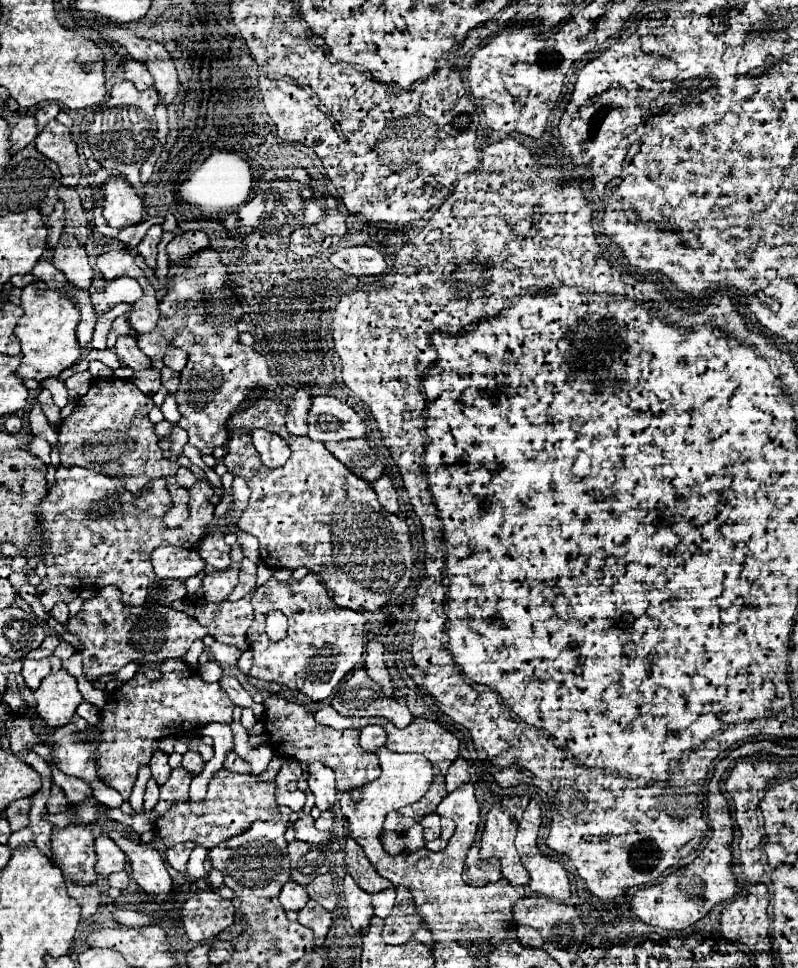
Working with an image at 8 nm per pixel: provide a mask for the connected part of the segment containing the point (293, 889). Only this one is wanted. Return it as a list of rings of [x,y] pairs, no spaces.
[[[288,881],[288,883],[284,883],[284,887],[278,895],[278,901],[282,903],[282,907],[286,911],[290,911],[290,909],[300,911],[306,905],[308,895],[306,895],[306,889],[302,885],[298,885],[296,881]]]

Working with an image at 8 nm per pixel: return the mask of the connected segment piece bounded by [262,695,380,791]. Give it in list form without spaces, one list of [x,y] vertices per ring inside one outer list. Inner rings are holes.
[[[268,695],[264,705],[264,733],[268,737],[268,745],[272,751],[278,755],[284,755],[288,759],[300,761],[300,763],[324,763],[336,773],[336,787],[338,791],[350,791],[354,787],[366,785],[374,781],[380,775],[380,765],[378,757],[374,753],[368,753],[360,747],[358,735],[360,731],[356,729],[346,729],[346,731],[336,731],[332,727],[324,727],[314,721],[314,715],[298,703],[290,703],[284,697],[278,695]]]

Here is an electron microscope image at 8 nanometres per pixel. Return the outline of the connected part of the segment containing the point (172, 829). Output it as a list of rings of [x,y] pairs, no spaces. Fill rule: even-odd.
[[[220,769],[210,785],[204,803],[176,803],[172,805],[156,823],[158,837],[164,841],[166,847],[174,847],[178,843],[200,843],[206,849],[218,845],[224,839],[230,839],[238,835],[240,831],[246,831],[256,819],[270,819],[274,813],[278,813],[278,803],[274,801],[274,783],[258,783],[254,775],[240,775],[232,773],[228,769]]]

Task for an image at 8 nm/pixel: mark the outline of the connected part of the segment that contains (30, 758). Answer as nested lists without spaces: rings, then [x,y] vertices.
[[[28,751],[26,753],[26,757],[24,757],[24,761],[30,765],[30,767],[34,767],[38,773],[40,773],[40,777],[42,777],[42,795],[46,795],[48,793],[48,787],[52,785],[52,773],[50,773],[50,765],[40,757],[40,755],[36,755],[34,751]]]

